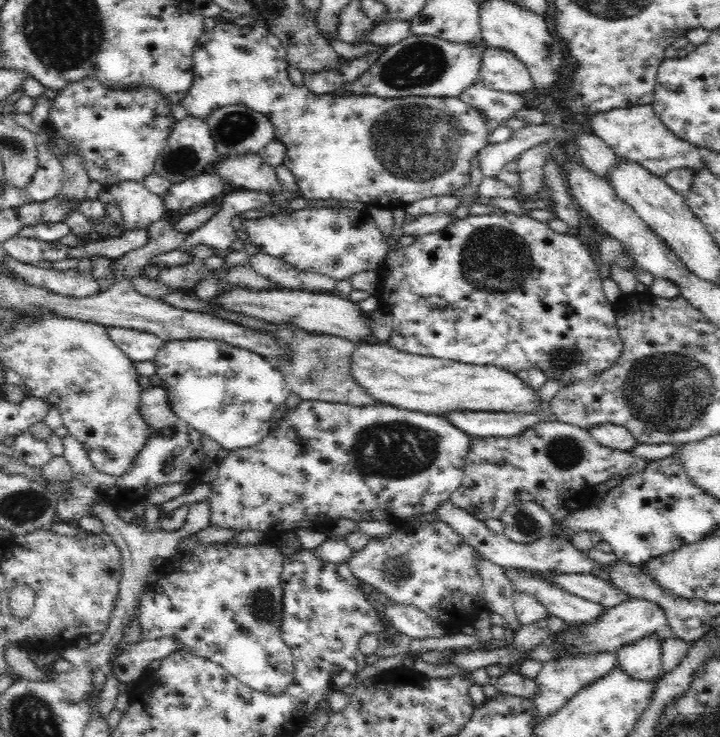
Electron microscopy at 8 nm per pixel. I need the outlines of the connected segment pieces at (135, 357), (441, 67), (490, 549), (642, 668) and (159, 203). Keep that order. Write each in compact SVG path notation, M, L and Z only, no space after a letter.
M110 326L108 334L120 352L123 352L128 360L134 362L151 361L165 343L164 340L160 340L160 337L154 336L152 333L128 328Z
M415 36L389 46L378 62L354 84L346 84L338 93L374 94L378 98L407 98L432 96L433 98L459 98L460 94L479 82L482 56L489 46L484 42L467 44L449 42L432 36Z
M448 500L446 504L437 509L438 521L450 524L450 527L462 535L468 543L472 545L474 550L480 551L490 562L501 566L502 568L517 568L525 569L526 571L544 572L557 570L558 572L572 573L588 573L591 570L603 570L604 564L596 564L576 549L570 540L560 538L560 536L543 536L530 544L516 544L512 542L504 533L497 535L490 531L484 522L477 520L474 516L468 515L468 512L463 509L458 509L453 506L453 503Z
M654 632L623 646L617 652L620 667L626 674L632 676L632 679L652 680L662 670L662 644L661 632Z
M118 182L106 187L120 212L120 228L126 230L145 229L152 221L167 217L163 197L152 193L140 182Z

